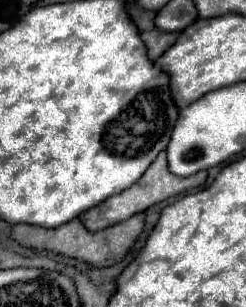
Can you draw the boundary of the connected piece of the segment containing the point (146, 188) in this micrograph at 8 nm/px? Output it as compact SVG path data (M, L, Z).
M162 151L162 153L156 157L156 161L146 169L146 173L140 177L140 181L136 181L130 189L122 191L120 195L108 197L106 201L102 201L102 205L96 205L94 209L88 209L88 211L80 217L80 221L82 221L82 225L84 225L88 231L94 233L94 231L106 229L106 227L110 227L110 225L116 225L118 221L126 221L128 217L146 211L146 209L152 207L154 203L160 203L160 201L164 201L164 199L168 199L168 197L174 197L174 195L180 195L180 193L184 193L184 191L188 191L188 189L196 189L196 187L204 185L204 181L206 181L206 171L200 171L200 173L190 175L190 177L176 177L176 175L172 175L172 173L168 171L168 165L166 165L166 153Z

